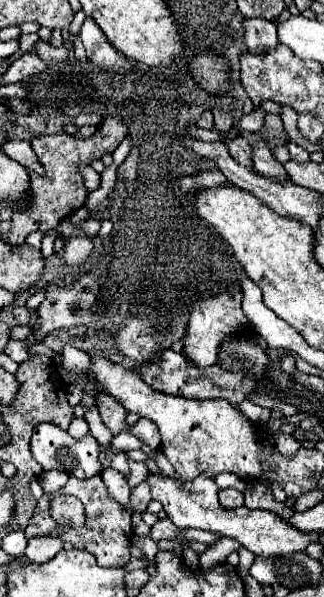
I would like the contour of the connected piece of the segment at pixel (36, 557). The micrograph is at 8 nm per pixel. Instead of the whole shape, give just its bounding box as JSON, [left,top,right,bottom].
[24,535,64,563]

